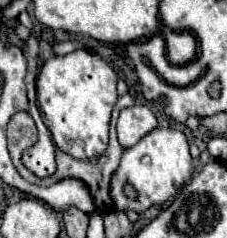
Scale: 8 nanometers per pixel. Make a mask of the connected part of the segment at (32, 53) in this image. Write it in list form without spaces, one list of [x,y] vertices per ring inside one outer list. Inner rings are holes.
[[[32,34],[26,41],[27,50],[26,50],[26,59],[27,59],[27,73],[25,77],[25,83],[27,88],[27,97],[30,103],[36,102],[36,77],[38,73],[38,51],[39,51],[39,42],[38,39]]]

